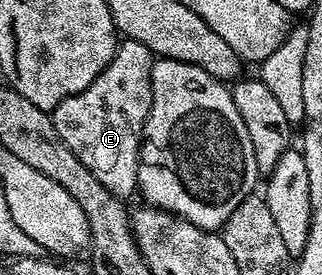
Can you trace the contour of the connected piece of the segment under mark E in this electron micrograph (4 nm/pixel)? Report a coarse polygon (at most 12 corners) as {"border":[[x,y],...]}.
{"border":[[123,39],[52,113],[112,194],[135,195],[155,59]]}

